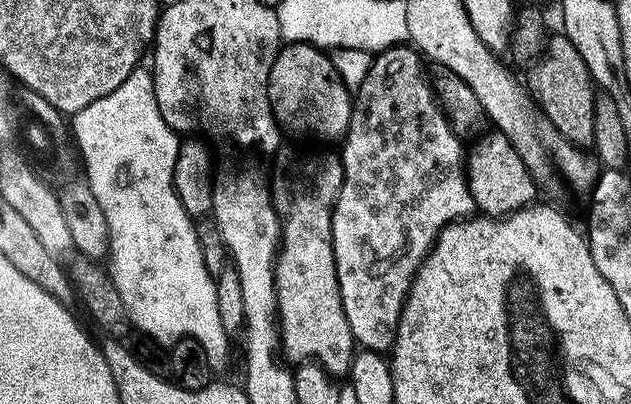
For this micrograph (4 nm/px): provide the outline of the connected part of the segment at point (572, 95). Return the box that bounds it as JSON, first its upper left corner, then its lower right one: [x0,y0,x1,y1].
[528,32,596,144]

